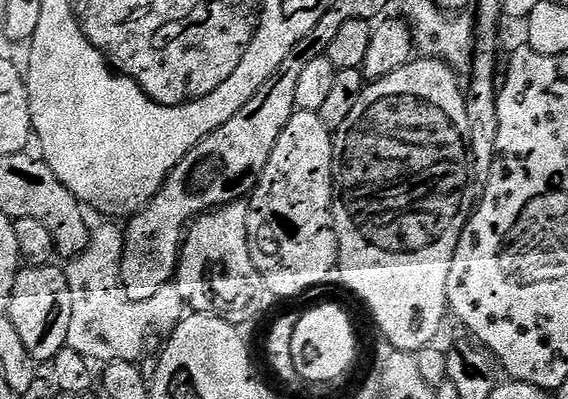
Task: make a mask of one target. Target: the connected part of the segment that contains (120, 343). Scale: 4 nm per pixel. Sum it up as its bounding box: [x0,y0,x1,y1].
[64,223,186,363]

